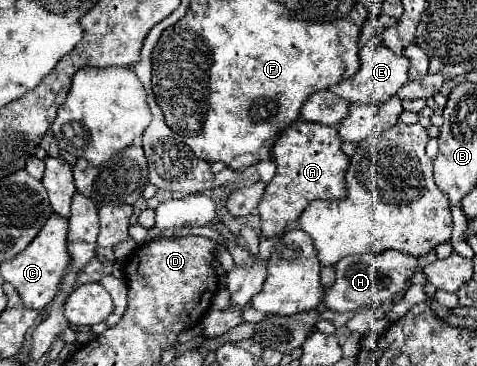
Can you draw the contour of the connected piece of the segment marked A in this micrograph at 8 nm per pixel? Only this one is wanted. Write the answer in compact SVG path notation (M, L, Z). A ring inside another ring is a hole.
M295 121L289 129L281 131L273 147L277 173L257 207L263 237L283 235L287 225L297 221L311 201L337 201L345 197L345 171L349 167L349 157L341 151L341 145L343 141L337 129L319 123Z

